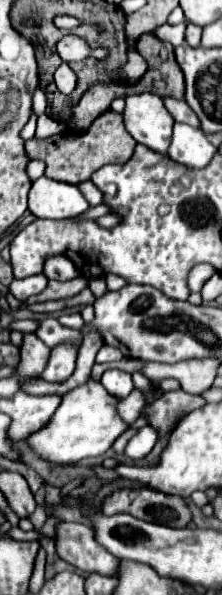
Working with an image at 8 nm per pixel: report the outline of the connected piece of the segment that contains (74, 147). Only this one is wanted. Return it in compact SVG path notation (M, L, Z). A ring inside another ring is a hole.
M112 110L104 112L102 116L98 116L94 120L94 124L82 132L72 136L70 130L46 138L46 140L26 140L26 152L30 158L34 160L42 160L46 162L46 176L58 182L68 182L68 184L80 184L84 180L90 180L90 176L106 166L106 164L124 164L130 160L130 156L134 154L136 142L134 138L126 132L124 122L122 122L122 114L116 114ZM70 136L70 138L68 138Z

